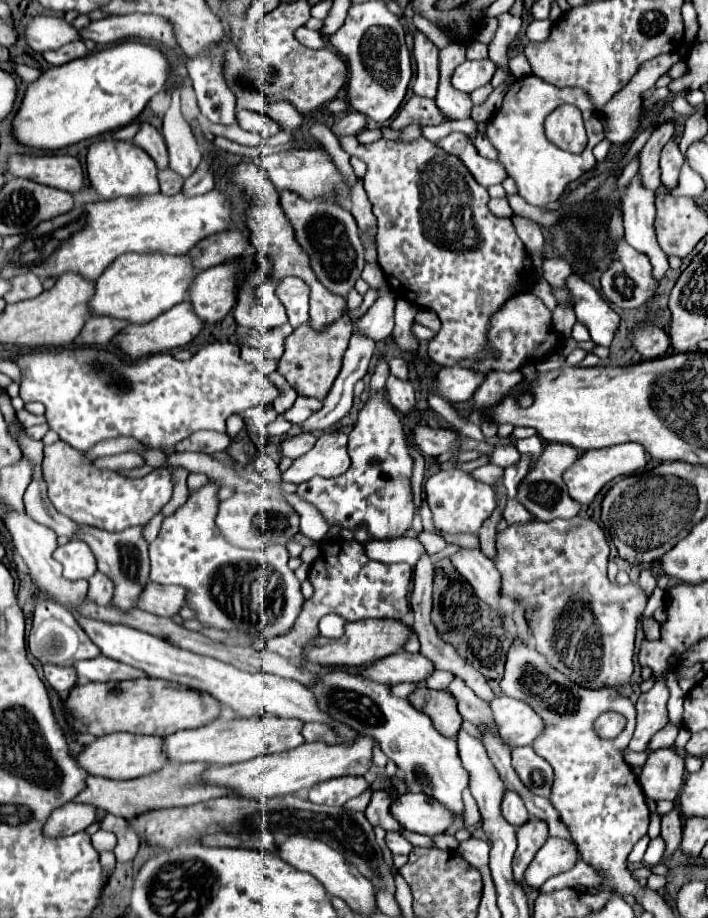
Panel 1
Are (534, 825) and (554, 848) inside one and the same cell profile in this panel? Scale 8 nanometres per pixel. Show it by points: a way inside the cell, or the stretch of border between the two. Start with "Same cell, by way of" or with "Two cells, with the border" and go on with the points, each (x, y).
Two cells, with the border (524, 880), (527, 867), (529, 867), (539, 849), (547, 842), (550, 836)

